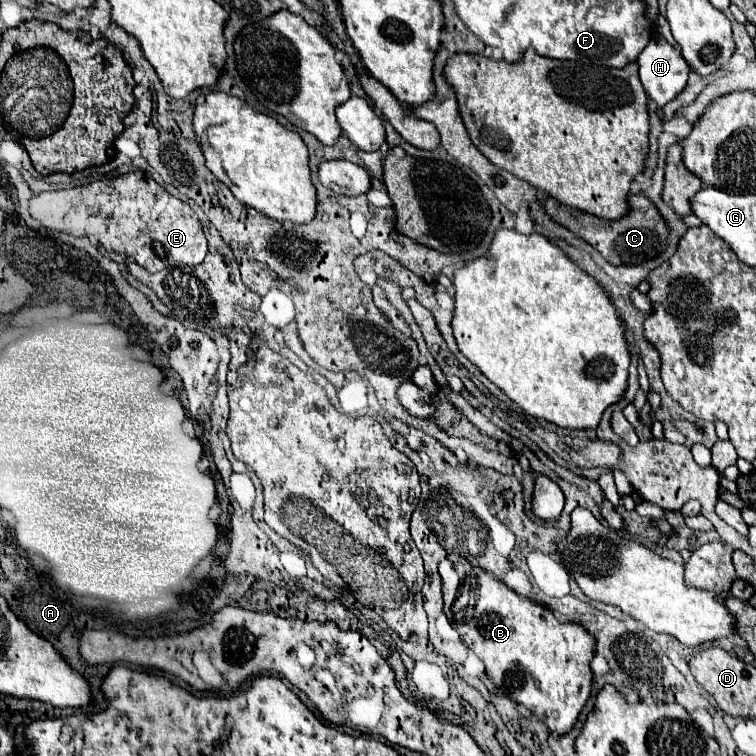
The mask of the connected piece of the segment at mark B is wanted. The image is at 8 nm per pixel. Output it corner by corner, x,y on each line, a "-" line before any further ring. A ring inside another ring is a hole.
442,561
440,577
444,613
468,649
480,657
492,683
514,703
536,713
552,733
568,733
592,689
590,659
596,643
592,635
586,635
576,623
560,623
552,611
546,619
544,605
514,593
502,581
466,561

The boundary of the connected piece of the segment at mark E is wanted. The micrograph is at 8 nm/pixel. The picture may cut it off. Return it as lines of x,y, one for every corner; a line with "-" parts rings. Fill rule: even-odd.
132,171
108,181
94,181
68,191
40,193
32,199
30,215
50,231
96,239
106,251
134,259
148,273
176,265
198,265
208,251
194,209
172,197
144,171

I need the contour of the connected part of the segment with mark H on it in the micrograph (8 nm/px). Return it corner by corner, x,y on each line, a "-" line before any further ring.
656,33
638,55
638,65
646,95
656,101
658,107
672,101
688,83
688,63
660,33

